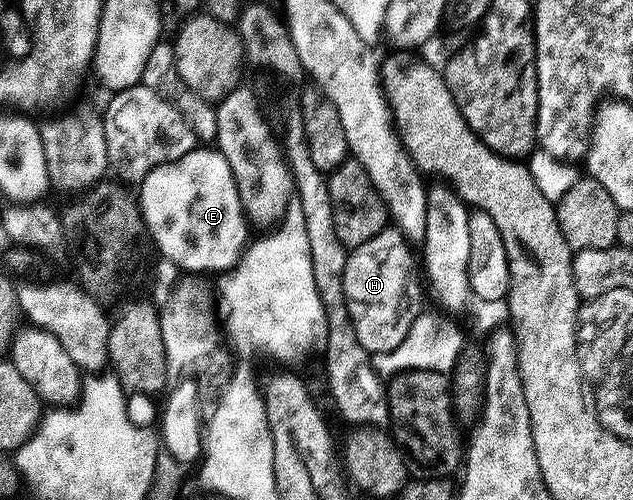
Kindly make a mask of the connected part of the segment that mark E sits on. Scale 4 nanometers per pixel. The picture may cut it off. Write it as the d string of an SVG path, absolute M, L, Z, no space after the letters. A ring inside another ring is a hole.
M198 148L174 162L163 162L141 179L139 189L141 216L145 219L148 237L153 237L163 257L183 266L187 272L199 272L205 266L209 270L229 270L237 265L246 249L250 227L241 208L233 173L220 150Z

